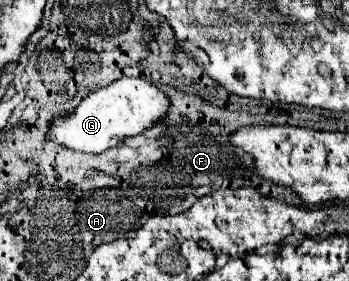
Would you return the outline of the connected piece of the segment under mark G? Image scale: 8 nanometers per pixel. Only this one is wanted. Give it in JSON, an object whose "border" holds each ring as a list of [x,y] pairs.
{"border":[[[121,78],[113,84],[99,88],[85,96],[73,112],[53,116],[49,126],[49,140],[77,152],[101,154],[111,146],[121,144],[125,138],[141,134],[145,128],[165,116],[169,108],[167,96],[143,78]]]}

